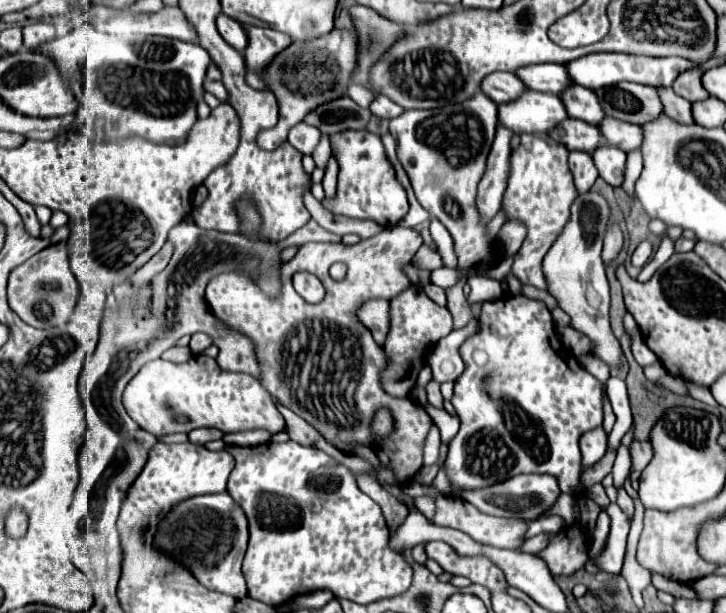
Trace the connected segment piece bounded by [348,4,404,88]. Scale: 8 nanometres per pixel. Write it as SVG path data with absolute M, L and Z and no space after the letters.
M360 4L352 6L348 12L354 20L354 32L358 36L358 46L360 46L354 82L370 88L368 82L370 66L380 58L384 50L388 50L388 46L392 46L392 42L396 42L398 36L402 36L404 26L388 22L386 18L380 18L380 14L376 14L374 10L368 10Z

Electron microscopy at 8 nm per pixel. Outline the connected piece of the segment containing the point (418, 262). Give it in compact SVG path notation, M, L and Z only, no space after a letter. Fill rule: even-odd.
M422 244L418 248L418 252L412 258L412 264L416 268L422 268L422 270L436 270L436 268L442 268L444 266L442 256L438 254L438 250L432 248L432 246L428 246L428 244Z

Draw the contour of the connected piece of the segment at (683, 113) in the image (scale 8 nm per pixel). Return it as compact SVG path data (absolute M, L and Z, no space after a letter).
M654 86L654 88L656 88L656 92L660 96L660 102L664 106L664 114L668 114L672 120L682 122L682 124L694 124L692 104L688 100L674 94L672 88L666 88L666 86Z

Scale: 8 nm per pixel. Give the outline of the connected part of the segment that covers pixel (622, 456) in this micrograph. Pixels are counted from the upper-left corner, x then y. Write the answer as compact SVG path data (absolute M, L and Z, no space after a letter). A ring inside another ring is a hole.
M618 448L618 456L616 456L616 462L614 462L614 468L612 468L612 478L614 478L614 486L616 488L624 488L624 482L630 474L630 454L628 454L628 448Z

